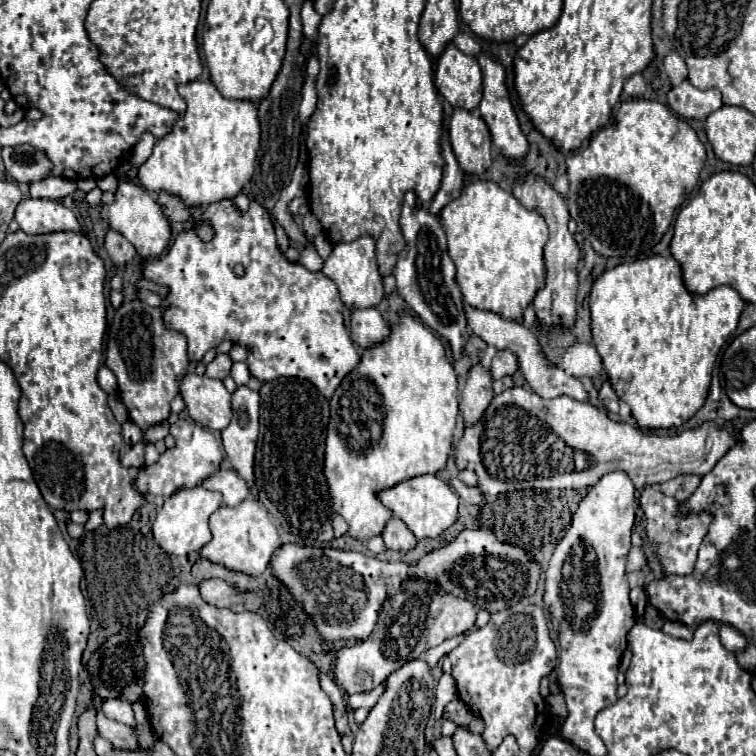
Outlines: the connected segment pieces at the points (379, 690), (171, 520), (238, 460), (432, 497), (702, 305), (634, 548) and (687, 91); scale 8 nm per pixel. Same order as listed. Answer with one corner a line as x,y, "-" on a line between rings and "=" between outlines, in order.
385,682
383,684
379,684
377,688
373,688
373,690
369,690
369,692
359,692
359,694
353,694
353,696
349,696
349,706
353,708
353,710
357,710
357,708
373,708
375,704
377,704
377,700
379,700
379,696
385,692
=
195,486
191,490
181,490
165,500
161,510
155,516
153,522
153,538
157,544
175,556
185,556
191,552
199,552
209,540
211,540
211,530
209,530
209,516
221,506
221,494
205,490
203,486
=
239,386
233,394
233,420
221,432
225,454
239,476
247,480
247,486
255,486
253,462
255,444
259,436
259,394
247,386
=
431,474
415,476
389,490
383,490
379,494
379,500
393,512
393,516
401,518
417,538
435,538
443,530
447,530
455,522
459,506
459,496
453,492
449,482
441,476
=
649,256
625,262
605,270
595,280
589,304
593,344
599,348
599,356
613,390
623,402
629,404
631,414
641,428
677,428
695,416
707,398
715,358
731,332
737,328
743,304
741,296
729,286
713,288
705,296
687,292
681,266
671,256
=
633,528
633,536
631,536
631,552
627,559
626,572
638,572
645,564
645,556
643,556
643,540
641,534
637,532
637,528
=
683,80
679,86
673,86
667,92
669,108
681,118
705,118
707,114
723,106
721,92
717,88
699,90
689,80

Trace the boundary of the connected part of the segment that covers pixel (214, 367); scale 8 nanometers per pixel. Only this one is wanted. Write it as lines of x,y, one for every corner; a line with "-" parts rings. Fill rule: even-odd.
217,354
215,360
211,364
207,364
207,370
205,374
209,378
217,378
217,380
223,380
229,376
229,370
231,370
231,358
227,354

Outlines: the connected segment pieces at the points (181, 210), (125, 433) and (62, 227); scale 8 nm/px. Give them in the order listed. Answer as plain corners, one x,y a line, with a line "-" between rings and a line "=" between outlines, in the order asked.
161,192
157,196
157,202
161,204
163,208
163,214
167,216
167,220
173,220
173,222
187,222
189,220
189,208
175,196
167,194
167,192
=
130,420
122,424
121,434
129,446
133,446
133,444
137,444
141,440
141,430
=
21,200
15,220
25,234
51,234
51,232
79,232
85,234
77,216
57,200

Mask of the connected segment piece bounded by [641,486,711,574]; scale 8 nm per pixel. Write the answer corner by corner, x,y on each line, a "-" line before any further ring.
647,486
643,496
641,496
641,508
643,508
643,514
645,514
645,526
647,526
649,540
657,548
663,572
667,572
667,574
689,574
695,566
697,550
699,550
703,536
707,534
711,516
707,512
701,512
701,514
687,514
685,518
679,520
679,516
677,516
679,502
675,498
667,498
665,494
653,490
651,486

